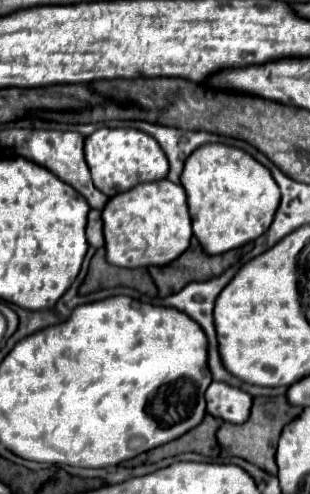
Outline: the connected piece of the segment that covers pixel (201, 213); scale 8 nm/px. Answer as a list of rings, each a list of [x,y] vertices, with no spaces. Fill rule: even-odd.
[[[204,144],[194,150],[184,164],[180,184],[186,190],[192,232],[206,254],[224,254],[262,236],[280,202],[280,190],[268,168],[228,144]]]

